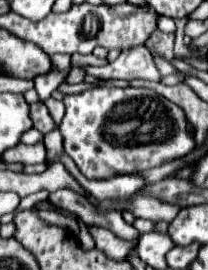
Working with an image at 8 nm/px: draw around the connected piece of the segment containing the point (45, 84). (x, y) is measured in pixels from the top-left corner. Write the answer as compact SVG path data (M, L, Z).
M56 54L56 56L52 56L52 62L56 62L56 64L54 64L54 68L50 72L40 74L38 78L34 78L36 92L40 94L40 100L46 100L64 82L64 78L68 74L68 68L64 66L64 62L70 62L70 56Z

